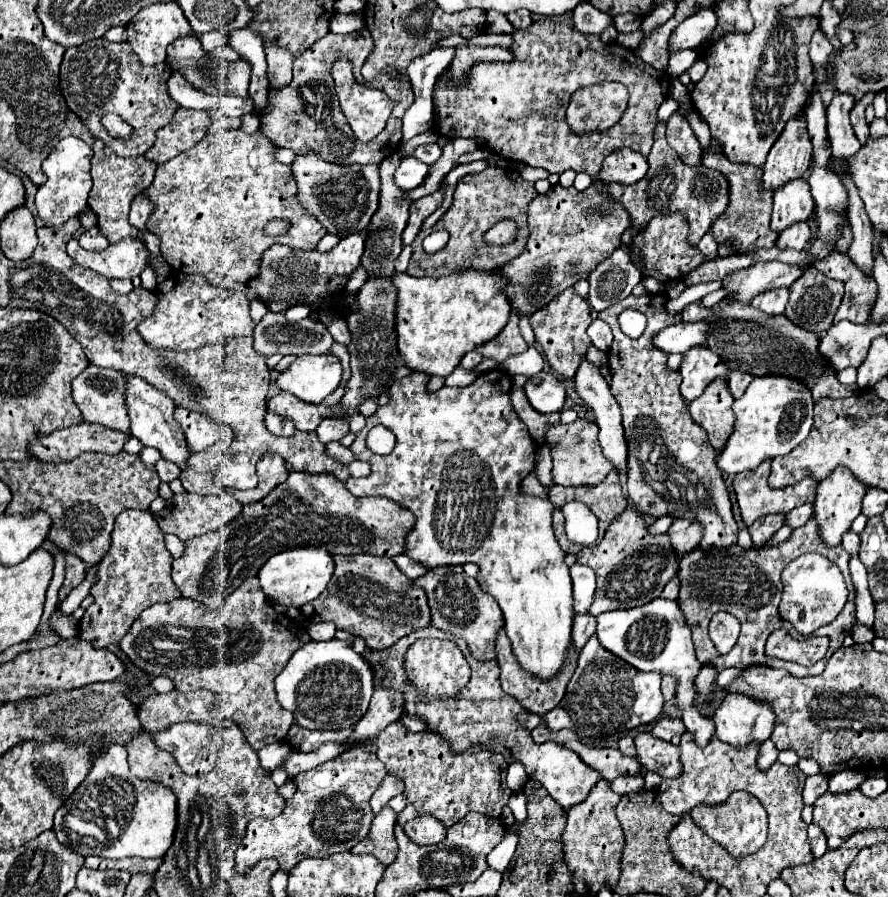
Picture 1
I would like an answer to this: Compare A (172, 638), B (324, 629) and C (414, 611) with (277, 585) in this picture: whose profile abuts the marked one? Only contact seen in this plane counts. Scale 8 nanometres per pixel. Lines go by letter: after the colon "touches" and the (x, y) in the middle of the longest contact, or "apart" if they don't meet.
A: touches (264, 591)
B: apart
C: touches (326, 585)

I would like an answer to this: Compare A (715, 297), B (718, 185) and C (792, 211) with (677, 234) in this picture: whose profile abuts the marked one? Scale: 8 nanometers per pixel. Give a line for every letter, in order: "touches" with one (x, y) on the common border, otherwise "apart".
A: apart
B: touches (668, 213)
C: apart

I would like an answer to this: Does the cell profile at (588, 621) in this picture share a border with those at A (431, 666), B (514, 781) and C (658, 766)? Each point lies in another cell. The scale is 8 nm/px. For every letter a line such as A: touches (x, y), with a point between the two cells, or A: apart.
A: apart
B: apart
C: apart

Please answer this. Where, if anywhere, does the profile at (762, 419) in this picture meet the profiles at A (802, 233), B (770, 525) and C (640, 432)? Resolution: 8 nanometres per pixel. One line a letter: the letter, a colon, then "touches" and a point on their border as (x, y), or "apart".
A: apart
B: apart
C: touches (715, 465)

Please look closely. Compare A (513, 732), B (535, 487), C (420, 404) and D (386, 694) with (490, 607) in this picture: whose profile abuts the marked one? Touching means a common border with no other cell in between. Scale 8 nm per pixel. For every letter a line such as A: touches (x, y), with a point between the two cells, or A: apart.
A: touches (464, 642)
B: apart
C: touches (494, 600)
D: apart

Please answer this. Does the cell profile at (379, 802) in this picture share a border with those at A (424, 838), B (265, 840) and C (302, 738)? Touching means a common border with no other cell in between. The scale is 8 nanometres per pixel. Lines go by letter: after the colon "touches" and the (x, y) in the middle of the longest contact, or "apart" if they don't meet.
A: apart
B: touches (374, 792)
C: apart

